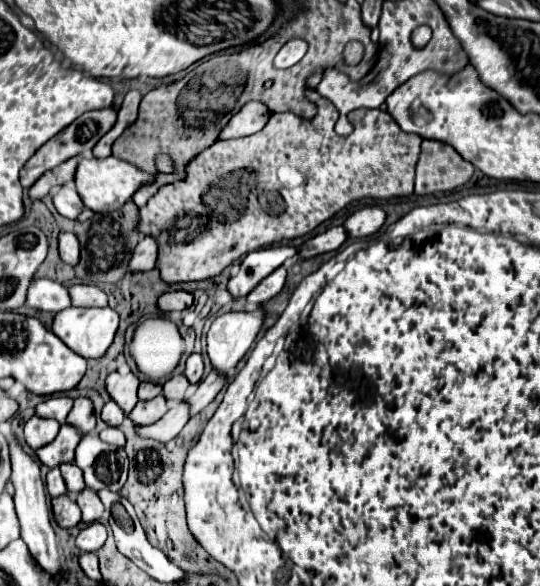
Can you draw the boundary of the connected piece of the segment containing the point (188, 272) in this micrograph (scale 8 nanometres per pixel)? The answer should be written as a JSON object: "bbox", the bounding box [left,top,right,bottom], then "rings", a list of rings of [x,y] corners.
{"bbox":[137,89,421,283],"rings":[[[315,89],[309,91],[309,99],[319,105],[317,117],[315,119],[301,119],[293,113],[275,113],[269,123],[265,125],[263,131],[249,135],[249,137],[241,137],[241,139],[231,139],[231,141],[217,141],[213,143],[209,149],[205,149],[203,153],[199,153],[199,157],[195,157],[189,165],[189,175],[185,181],[177,181],[173,185],[165,185],[159,189],[159,193],[155,197],[151,197],[147,201],[145,207],[141,207],[141,221],[137,225],[137,229],[145,235],[151,235],[157,245],[159,245],[159,259],[157,259],[157,267],[161,271],[161,277],[165,283],[179,283],[179,281],[187,281],[187,277],[195,277],[195,269],[191,269],[191,257],[195,257],[195,253],[191,253],[191,249],[263,249],[263,247],[271,247],[275,243],[281,241],[291,241],[295,237],[307,235],[311,233],[317,225],[321,225],[323,221],[331,219],[337,211],[341,211],[345,205],[349,205],[351,201],[357,199],[389,199],[389,197],[405,197],[413,193],[413,183],[415,183],[415,165],[419,161],[419,149],[421,149],[421,137],[415,133],[405,133],[399,129],[399,125],[395,123],[395,119],[389,113],[383,113],[381,109],[357,109],[349,115],[349,121],[353,123],[353,133],[347,137],[339,137],[335,133],[335,121],[339,117],[339,111],[335,109],[335,105],[331,105],[331,101],[327,101],[325,97],[321,97]]]}

